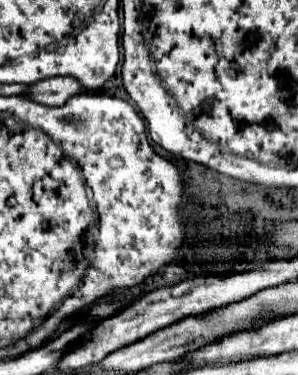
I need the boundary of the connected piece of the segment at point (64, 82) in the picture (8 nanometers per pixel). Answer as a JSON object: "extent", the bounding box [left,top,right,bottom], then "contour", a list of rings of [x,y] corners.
{"extent":[22,77,82,105],"contour":[[[52,77],[46,81],[38,81],[34,85],[28,85],[28,89],[22,93],[22,97],[28,97],[28,99],[44,103],[44,105],[62,105],[80,91],[82,91],[82,87],[72,77]]]}

